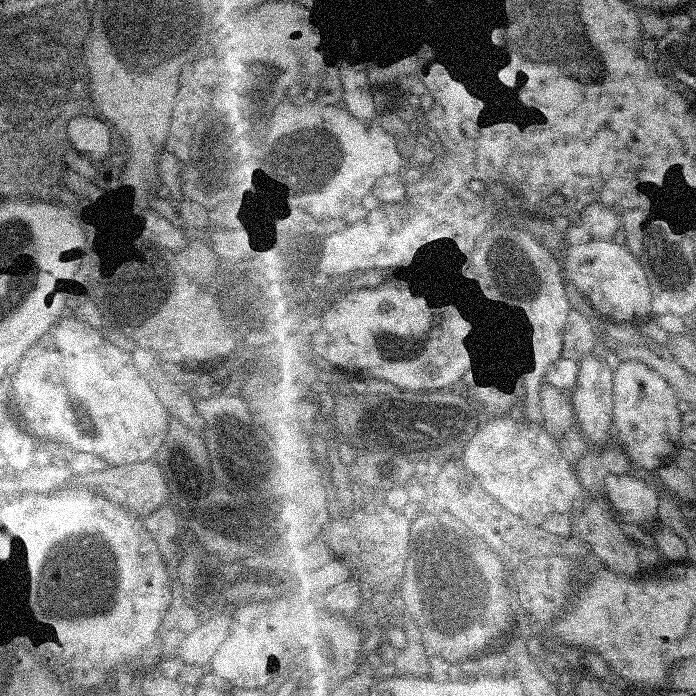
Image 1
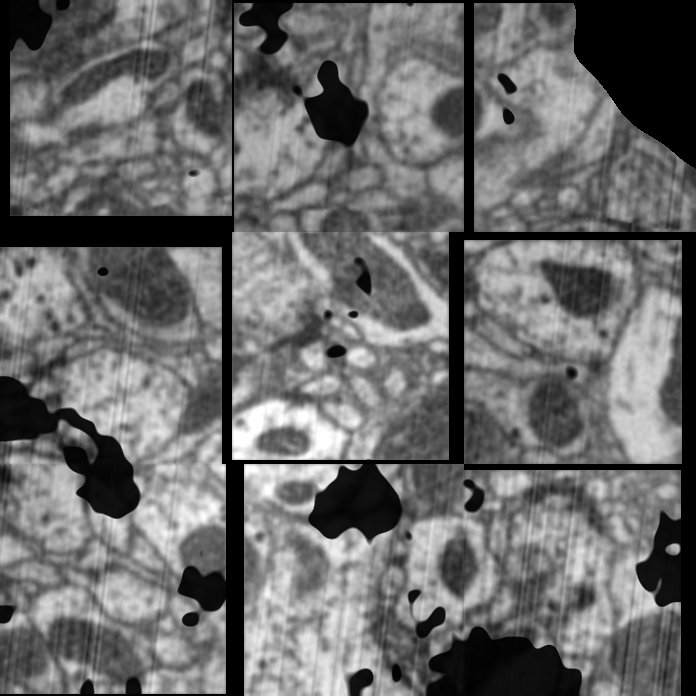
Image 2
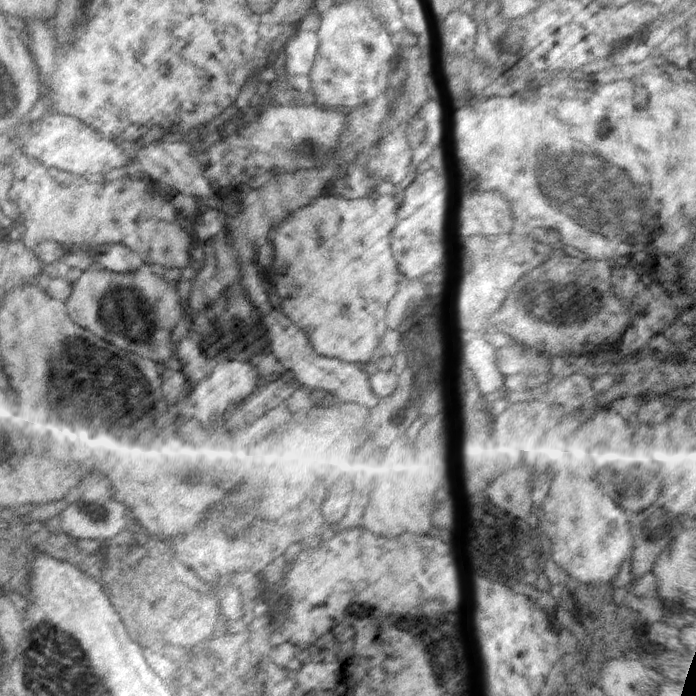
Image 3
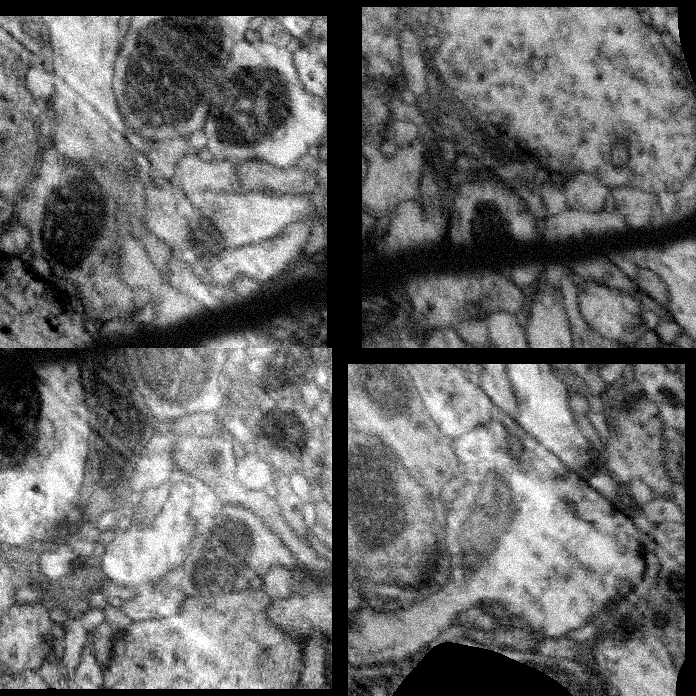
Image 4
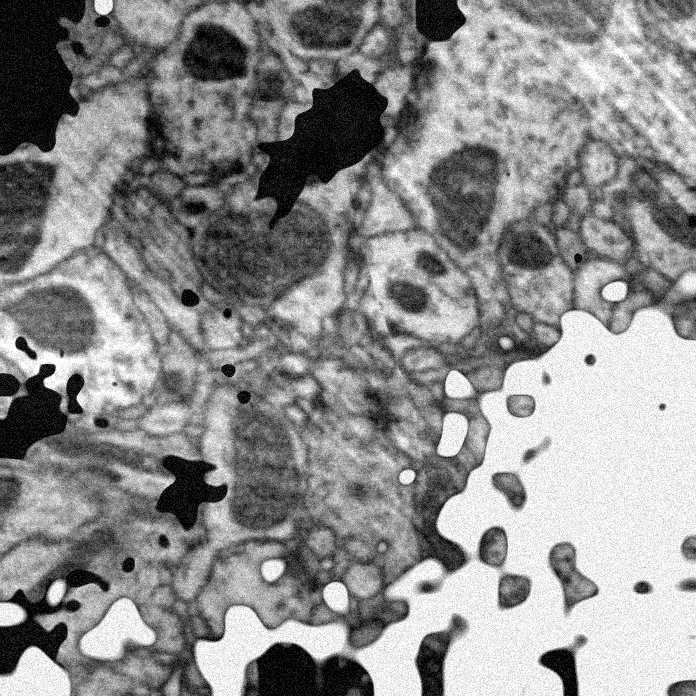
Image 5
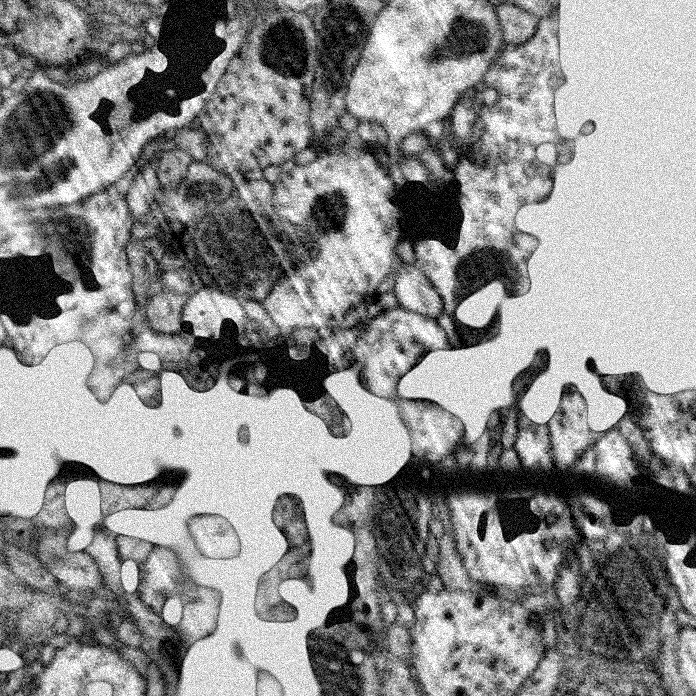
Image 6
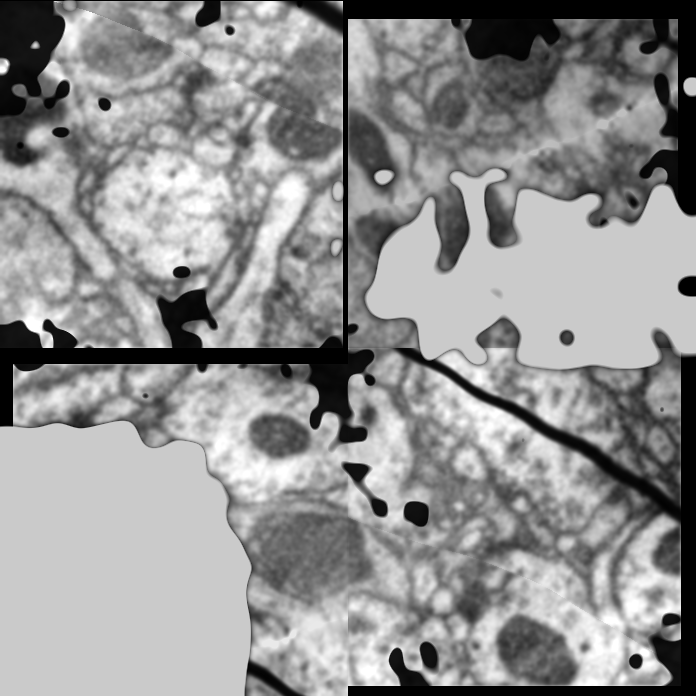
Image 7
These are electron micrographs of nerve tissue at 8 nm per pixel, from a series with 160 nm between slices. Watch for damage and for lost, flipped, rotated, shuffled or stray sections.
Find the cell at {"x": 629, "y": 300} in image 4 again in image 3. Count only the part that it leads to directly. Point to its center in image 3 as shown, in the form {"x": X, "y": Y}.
{"x": 462, "y": 28}

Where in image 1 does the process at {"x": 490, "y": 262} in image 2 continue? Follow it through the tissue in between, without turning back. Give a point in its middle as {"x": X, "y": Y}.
{"x": 74, "y": 387}

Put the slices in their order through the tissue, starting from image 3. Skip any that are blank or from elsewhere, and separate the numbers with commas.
3, 4, 1, 2, 5, 6, 7

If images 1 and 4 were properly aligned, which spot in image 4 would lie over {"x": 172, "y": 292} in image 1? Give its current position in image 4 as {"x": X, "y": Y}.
{"x": 112, "y": 213}

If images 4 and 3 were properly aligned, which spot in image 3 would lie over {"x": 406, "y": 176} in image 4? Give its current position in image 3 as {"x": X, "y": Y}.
{"x": 228, "y": 219}

